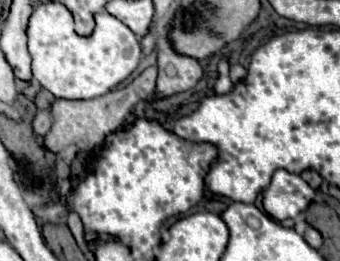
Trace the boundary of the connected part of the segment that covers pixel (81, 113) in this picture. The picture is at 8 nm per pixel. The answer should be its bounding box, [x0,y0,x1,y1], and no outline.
[44,66,158,152]

